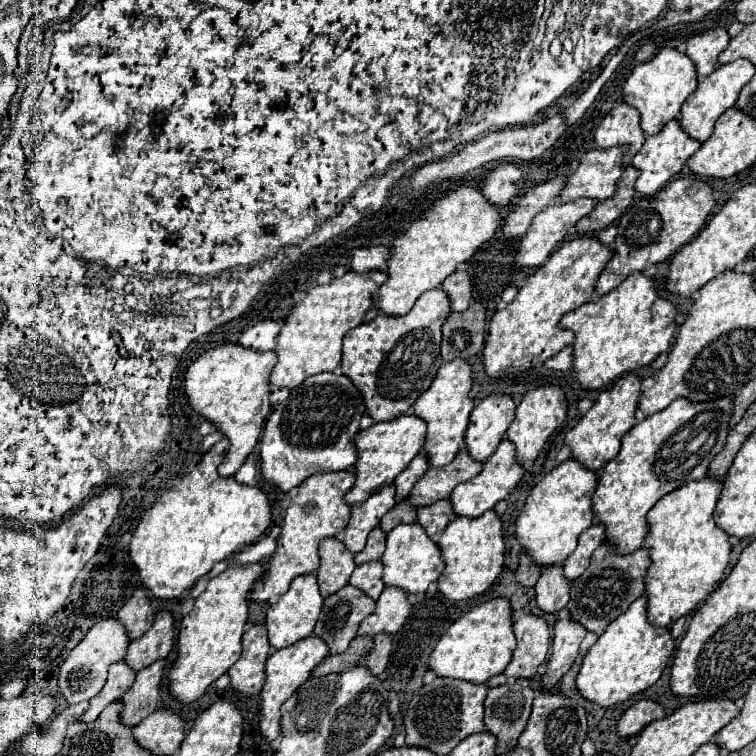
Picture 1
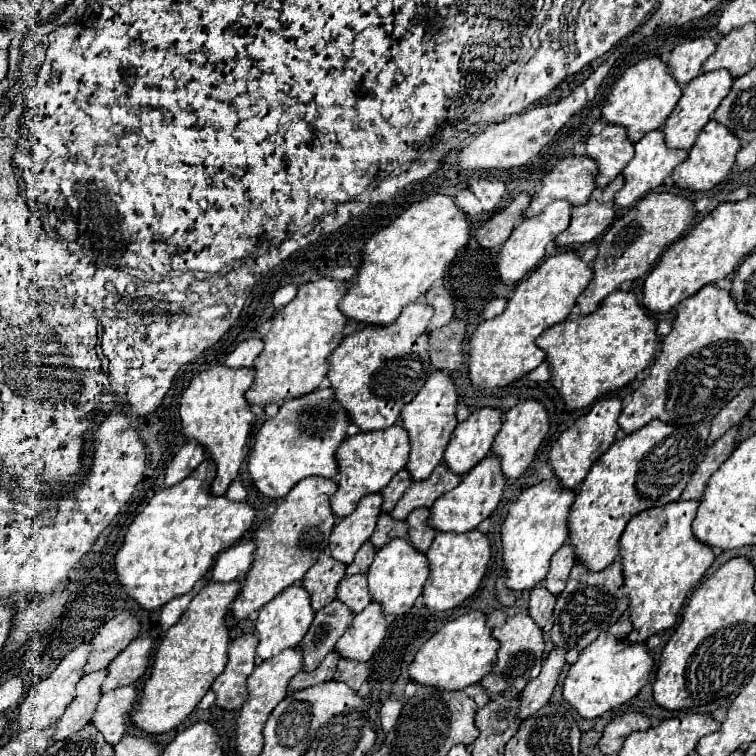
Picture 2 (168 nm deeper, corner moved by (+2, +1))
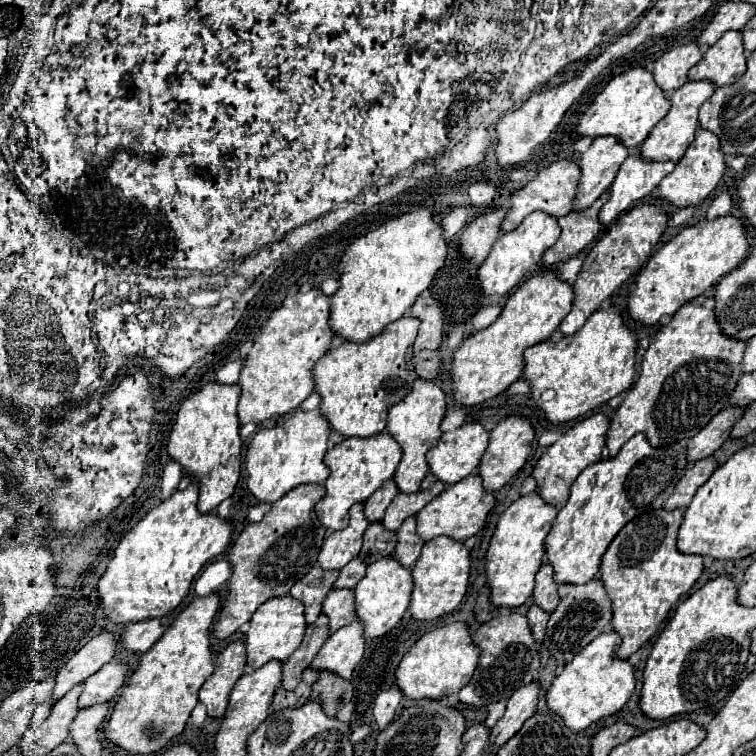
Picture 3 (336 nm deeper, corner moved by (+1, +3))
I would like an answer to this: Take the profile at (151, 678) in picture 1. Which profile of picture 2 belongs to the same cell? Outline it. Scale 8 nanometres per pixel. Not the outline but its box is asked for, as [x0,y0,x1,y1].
[92,683,140,745]

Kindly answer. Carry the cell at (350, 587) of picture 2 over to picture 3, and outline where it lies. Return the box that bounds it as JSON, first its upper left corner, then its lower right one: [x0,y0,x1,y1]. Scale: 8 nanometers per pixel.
[323,589,355,633]

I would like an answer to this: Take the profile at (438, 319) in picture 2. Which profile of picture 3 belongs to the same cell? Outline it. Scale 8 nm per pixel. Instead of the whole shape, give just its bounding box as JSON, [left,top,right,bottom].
[409,295,443,353]

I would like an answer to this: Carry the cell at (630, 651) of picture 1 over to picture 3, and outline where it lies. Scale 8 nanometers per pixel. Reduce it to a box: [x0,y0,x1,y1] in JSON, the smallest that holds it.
[547,631,635,731]

